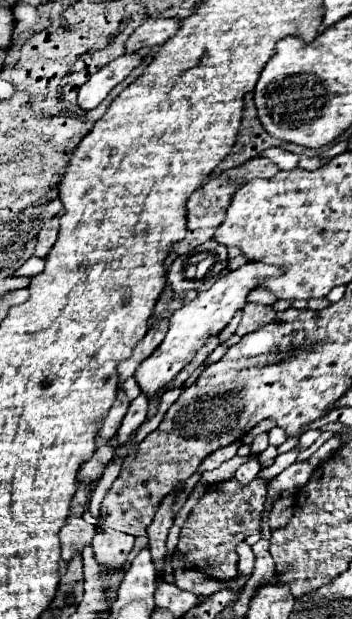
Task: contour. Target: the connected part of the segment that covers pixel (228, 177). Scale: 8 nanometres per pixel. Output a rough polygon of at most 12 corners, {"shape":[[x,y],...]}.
{"shape":[[268,157],[222,171],[190,195],[188,233],[172,245],[182,255],[214,235],[238,185],[274,177]]}

